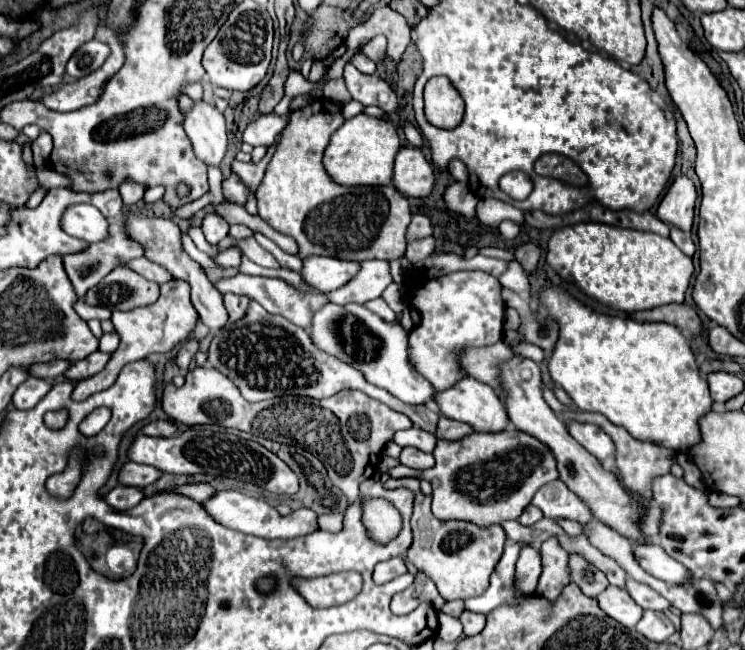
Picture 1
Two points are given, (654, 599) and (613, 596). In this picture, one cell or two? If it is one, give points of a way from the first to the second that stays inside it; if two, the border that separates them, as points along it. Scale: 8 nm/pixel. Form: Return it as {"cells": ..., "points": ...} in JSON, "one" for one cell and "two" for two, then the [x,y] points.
{"cells":"two","points":[[626,588],[628,590],[628,593],[630,593],[630,595],[634,598],[634,601],[636,601],[638,605],[641,605],[643,607],[643,611]]}

